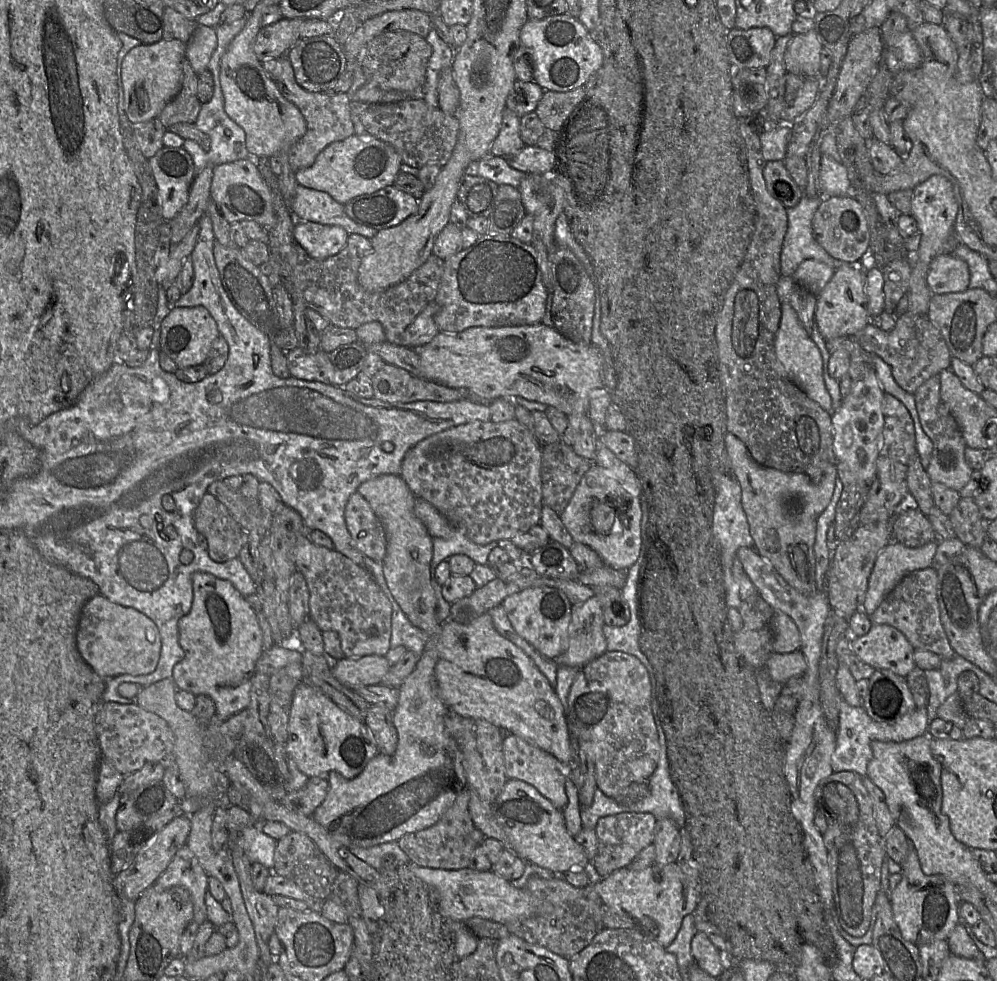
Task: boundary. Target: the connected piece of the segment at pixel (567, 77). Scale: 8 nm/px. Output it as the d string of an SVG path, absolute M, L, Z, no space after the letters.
M569 13L544 19L528 19L520 31L520 47L527 52L532 62L533 80L545 91L570 91L582 87L603 63L603 51L592 32Z

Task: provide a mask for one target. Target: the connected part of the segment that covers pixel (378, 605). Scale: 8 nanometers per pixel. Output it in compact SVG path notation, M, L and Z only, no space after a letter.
M307 532L298 535L294 556L308 587L310 617L319 630L335 631L347 658L385 656L390 650L392 608L373 575L335 549L315 545Z

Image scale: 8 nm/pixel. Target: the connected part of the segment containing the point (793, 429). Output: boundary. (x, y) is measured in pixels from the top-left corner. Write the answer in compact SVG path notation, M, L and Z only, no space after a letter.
M739 118L738 126L746 148L756 221L744 260L724 295L715 328L719 374L726 401L727 432L734 434L746 445L751 457L759 465L787 473L803 473L812 481L819 482L824 470L836 463L832 446L832 416L789 378L776 355L776 339L782 316L777 283L782 276L781 251L788 230L787 208L767 189L763 173L766 160L762 153L760 133L752 130L747 119Z

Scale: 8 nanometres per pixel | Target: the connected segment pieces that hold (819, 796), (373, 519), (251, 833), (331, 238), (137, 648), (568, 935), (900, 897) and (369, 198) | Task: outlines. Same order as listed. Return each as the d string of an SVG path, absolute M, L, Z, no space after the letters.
M854 771L833 772L820 781L814 792L816 813L821 813L827 822L827 830L822 836L827 850L837 921L853 937L862 937L869 928L872 909L881 890L881 867L886 859L884 839L877 829L873 803L864 786L863 777L866 776Z
M358 491L347 502L345 522L355 546L366 557L381 564L387 546L385 530L369 502Z
M258 825L244 828L238 835L238 845L251 863L260 863L272 870L277 840L263 833Z
M299 221L294 225L293 236L311 257L323 260L339 253L349 234L340 226Z
M102 594L88 600L82 608L76 646L83 660L103 678L152 673L159 662L161 637L156 624L138 610L111 602Z
M532 875L524 889L535 896L535 912L528 918L513 920L504 925L511 935L529 944L546 948L571 960L604 928L604 904L593 881L580 888L572 886L561 877L544 879Z
M910 847L905 861L901 865L902 879L889 894L893 918L902 937L916 946L936 940L947 940L959 920L959 899L957 887L942 875L926 875L920 867L914 848Z
M394 185L357 196L345 204L345 212L353 221L376 230L400 224L418 209L418 200Z

